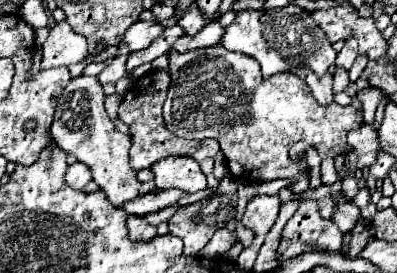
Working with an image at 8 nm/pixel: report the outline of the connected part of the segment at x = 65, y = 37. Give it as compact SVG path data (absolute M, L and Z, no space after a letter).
M58 22L50 28L50 34L42 46L44 60L42 68L56 68L56 66L72 66L84 60L86 56L86 40L84 36L76 34L70 24Z

